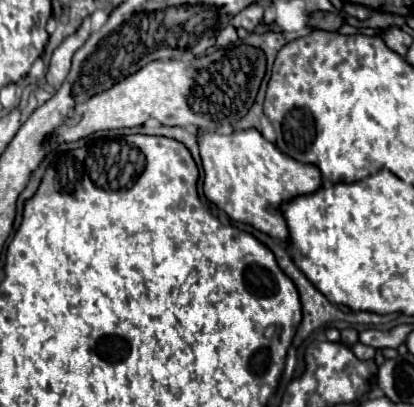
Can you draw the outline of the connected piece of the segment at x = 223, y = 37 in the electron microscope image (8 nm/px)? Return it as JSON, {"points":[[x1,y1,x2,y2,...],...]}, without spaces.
{"points":[[228,25,226,29,222,29,222,31,218,33,218,37,216,37,216,45,220,45,220,47,228,47,228,45,234,45,234,43,238,43,238,33,236,33,236,29,234,29,232,25]]}

